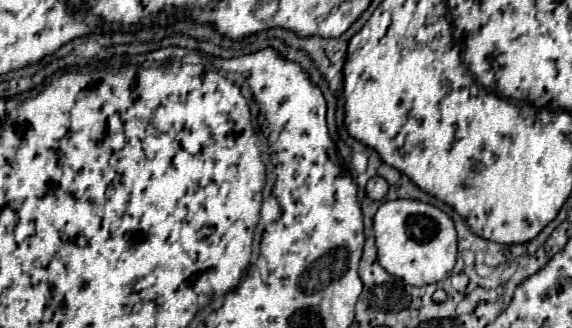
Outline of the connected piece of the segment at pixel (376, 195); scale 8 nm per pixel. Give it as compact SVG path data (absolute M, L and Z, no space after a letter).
M380 177L370 179L368 185L366 185L366 193L374 201L382 201L384 195L386 195L386 191L388 191L388 183L384 183L384 179L380 179Z

